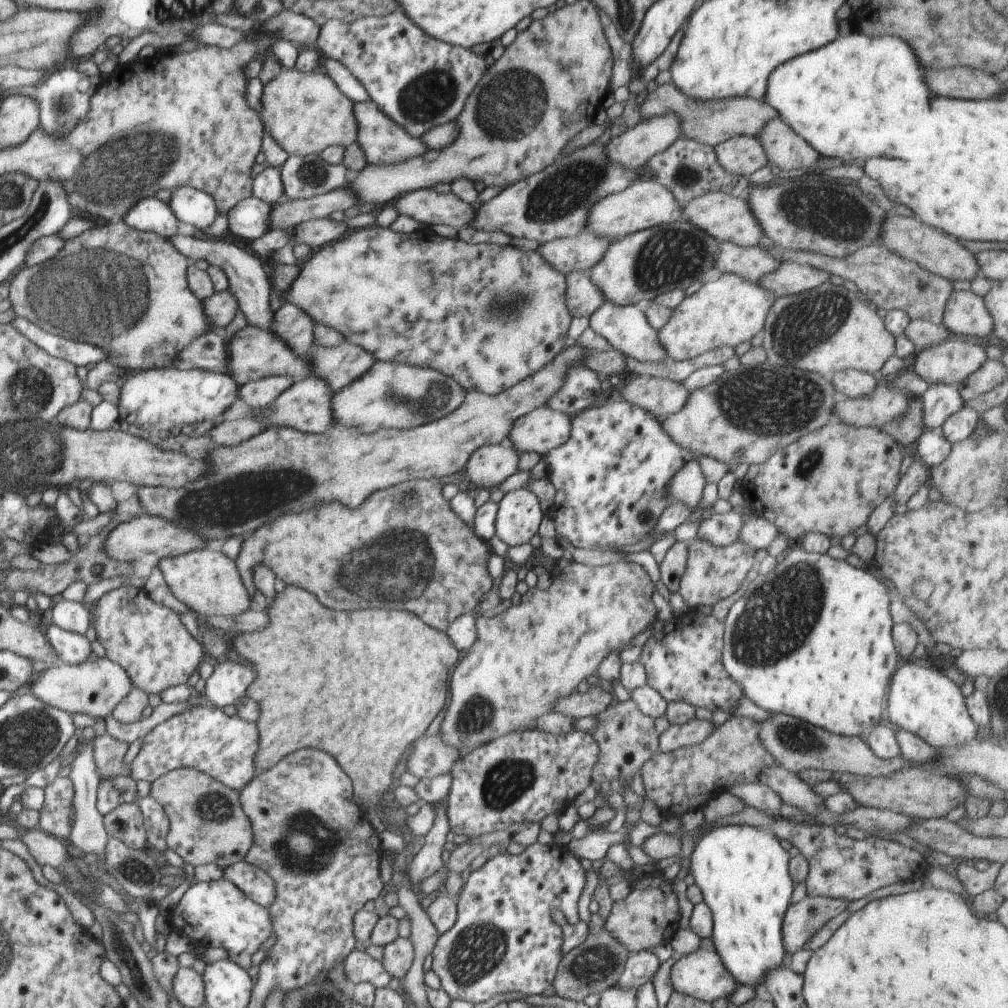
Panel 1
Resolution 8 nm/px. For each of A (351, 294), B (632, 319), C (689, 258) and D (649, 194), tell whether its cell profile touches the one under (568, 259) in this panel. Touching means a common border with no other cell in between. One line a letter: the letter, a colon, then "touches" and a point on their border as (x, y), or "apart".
A: touches (549, 263)
B: apart
C: touches (601, 256)
D: touches (599, 235)

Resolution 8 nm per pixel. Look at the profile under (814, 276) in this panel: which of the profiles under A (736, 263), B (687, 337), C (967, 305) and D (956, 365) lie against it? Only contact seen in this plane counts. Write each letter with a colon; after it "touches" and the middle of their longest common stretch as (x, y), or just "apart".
A: touches (770, 271)
B: touches (767, 289)
C: apart
D: apart

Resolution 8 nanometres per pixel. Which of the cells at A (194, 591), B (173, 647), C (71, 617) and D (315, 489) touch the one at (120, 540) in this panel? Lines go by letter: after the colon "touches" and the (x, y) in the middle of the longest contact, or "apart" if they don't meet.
A: touches (183, 553)
B: apart
C: apart
D: touches (178, 525)

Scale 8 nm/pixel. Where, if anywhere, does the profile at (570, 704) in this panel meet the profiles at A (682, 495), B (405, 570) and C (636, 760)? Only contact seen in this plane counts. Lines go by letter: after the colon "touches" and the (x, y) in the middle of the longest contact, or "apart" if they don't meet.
A: apart
B: apart
C: touches (603, 710)

